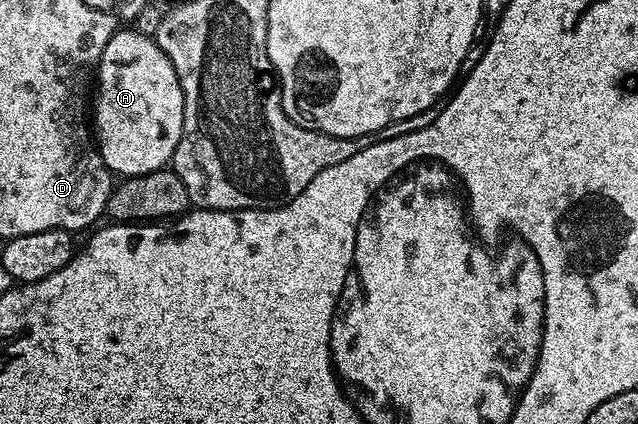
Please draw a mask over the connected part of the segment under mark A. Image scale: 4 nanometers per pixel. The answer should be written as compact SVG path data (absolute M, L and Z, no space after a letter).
M130 29L130 31L115 30L114 36L108 41L108 45L104 45L104 53L98 60L96 68L96 87L98 83L98 104L92 107L92 127L96 132L96 151L102 156L102 163L107 169L118 177L129 177L131 175L143 175L144 173L152 173L153 171L163 170L173 160L174 150L182 136L184 129L184 93L182 86L178 80L176 69L172 65L172 61L165 53L158 48L157 42L149 35L141 35L138 30Z

